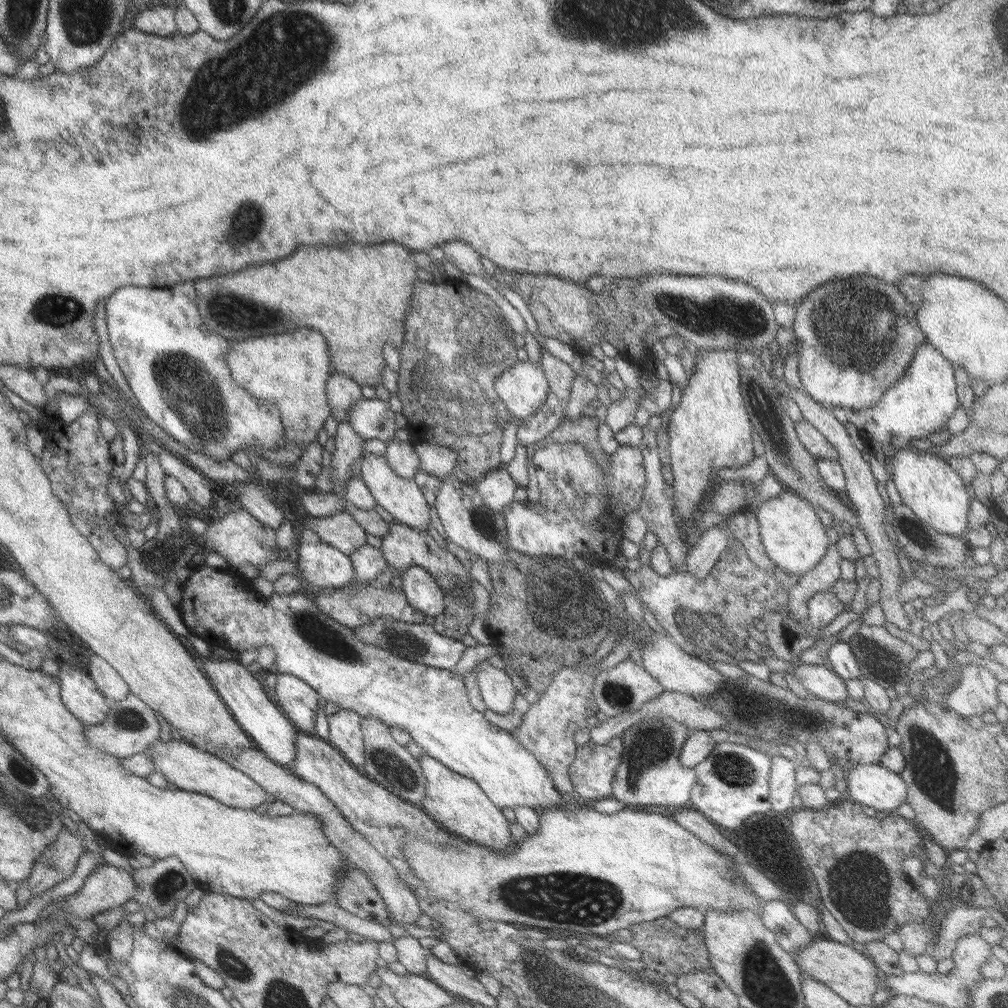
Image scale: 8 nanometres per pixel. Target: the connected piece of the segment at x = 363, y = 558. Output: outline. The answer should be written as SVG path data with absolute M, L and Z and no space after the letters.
M363 544L348 556L353 566L353 579L359 583L375 581L377 575L389 570L381 552Z

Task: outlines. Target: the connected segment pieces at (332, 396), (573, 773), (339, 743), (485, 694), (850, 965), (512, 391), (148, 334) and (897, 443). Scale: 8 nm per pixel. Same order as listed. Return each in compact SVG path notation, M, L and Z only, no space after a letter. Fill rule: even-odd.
M331 372L325 383L325 399L331 418L346 423L348 409L362 398L361 386L341 372Z
M621 734L603 745L589 740L582 746L576 746L573 761L567 766L567 777L572 790L579 795L579 801L609 797L611 780L622 751Z
M339 709L327 716L328 737L326 741L343 756L344 760L358 769L364 762L360 720L358 714L345 709Z
M481 661L475 665L474 669L479 696L485 708L495 714L507 713L517 693L509 676L503 669L497 669L489 665L487 661Z
M831 939L817 940L817 942L811 940L801 949L797 949L792 957L799 967L800 974L809 976L819 984L825 984L831 992L851 1006L873 1006L873 993L882 986L882 980L885 980L885 975L877 970L873 962L862 952Z
M522 356L495 377L493 388L508 415L517 420L532 416L549 393L540 362L531 364Z
M190 282L161 289L121 286L104 303L109 344L127 388L137 402L138 411L167 436L191 452L221 462L231 460L231 453L245 451L249 446L254 446L255 451L274 451L284 446L283 426L276 409L270 403L257 402L251 394L231 382L227 366L223 364L223 354L229 342L207 331L199 318L194 288Z
M921 344L915 348L911 362L907 365L903 376L894 381L883 391L881 398L871 409L859 411L847 410L847 416L855 421L857 430L863 430L869 440L875 441L885 454L885 458L893 458L895 451L909 448L910 440L924 440L932 434L946 430L946 423L958 405L954 368L929 344Z

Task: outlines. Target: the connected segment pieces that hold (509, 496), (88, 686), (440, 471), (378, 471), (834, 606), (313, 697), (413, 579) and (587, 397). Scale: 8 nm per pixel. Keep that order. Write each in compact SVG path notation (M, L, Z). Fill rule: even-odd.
M504 467L489 471L483 478L473 484L477 494L481 496L483 504L488 509L497 511L501 511L502 508L513 501L513 493L517 486Z
M59 663L59 698L61 704L83 725L95 725L105 719L111 701L96 688L93 681L80 670Z
M419 440L411 442L418 456L418 468L435 478L445 478L456 464L456 451L443 445L419 444Z
M366 453L360 458L360 479L365 483L367 489L371 493L373 500L377 506L381 506L394 522L409 526L417 532L424 532L429 522L429 508L430 506L426 503L424 496L422 495L419 486L415 484L414 480L404 479L403 477L397 476L387 466L387 462L382 456L376 456L371 453Z
M831 589L813 594L807 599L806 607L807 622L811 627L817 629L823 629L844 608Z
M276 673L273 696L281 712L289 722L300 732L313 735L313 721L317 710L317 692L305 682L289 676Z
M416 566L403 569L400 574L399 587L407 603L415 610L427 616L443 612L443 591L425 569Z
M575 374L571 383L571 391L562 408L562 418L572 420L582 415L589 402L597 398L600 387L595 386L584 374Z

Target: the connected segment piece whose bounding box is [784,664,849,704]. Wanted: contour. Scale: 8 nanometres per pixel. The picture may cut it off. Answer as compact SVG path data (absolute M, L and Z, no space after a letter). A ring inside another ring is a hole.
M797 664L793 665L792 668L788 668L784 673L794 675L799 684L803 686L805 692L819 700L836 704L849 703L849 697L846 694L843 681L822 664Z

